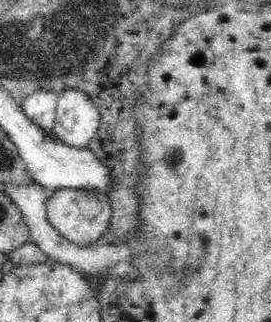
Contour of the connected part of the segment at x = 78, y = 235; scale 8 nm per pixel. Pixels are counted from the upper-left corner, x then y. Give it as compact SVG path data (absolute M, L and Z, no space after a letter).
M98 189L56 190L46 203L47 217L68 242L80 247L97 245L99 237L108 228L112 209L105 193Z

